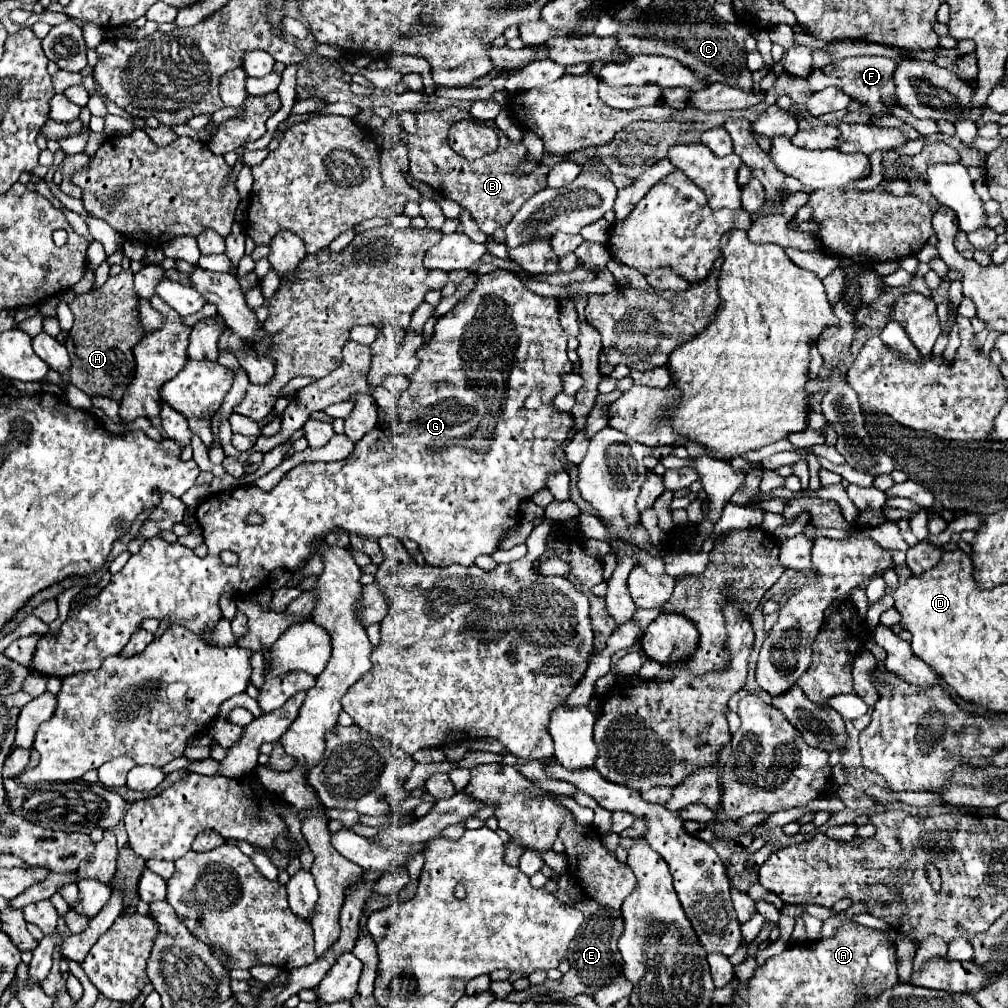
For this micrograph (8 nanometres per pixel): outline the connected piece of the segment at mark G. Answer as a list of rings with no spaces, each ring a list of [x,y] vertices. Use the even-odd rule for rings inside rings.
[[[495,270],[489,274],[483,274],[477,282],[477,286],[473,288],[473,292],[469,296],[465,296],[451,312],[447,312],[445,316],[441,316],[435,324],[435,334],[429,342],[425,342],[415,356],[419,358],[419,366],[417,370],[409,376],[409,388],[403,390],[397,396],[397,410],[391,414],[391,418],[383,424],[383,426],[375,426],[371,432],[367,432],[359,442],[355,442],[355,450],[339,462],[309,462],[309,464],[299,464],[297,468],[289,470],[281,482],[271,490],[265,492],[259,486],[237,486],[229,492],[221,492],[221,494],[211,494],[205,502],[199,504],[197,508],[197,522],[205,534],[205,544],[209,548],[209,554],[205,558],[199,558],[194,554],[194,551],[180,545],[179,543],[165,542],[163,538],[153,538],[153,540],[145,540],[145,544],[141,546],[141,550],[137,554],[133,554],[127,564],[111,576],[109,584],[93,598],[83,598],[83,600],[73,600],[71,602],[71,610],[69,610],[69,618],[65,620],[65,624],[61,626],[61,630],[57,634],[45,634],[41,636],[33,660],[29,664],[31,672],[39,672],[45,676],[71,676],[77,672],[89,672],[89,670],[97,670],[103,660],[107,656],[115,656],[121,654],[121,650],[125,648],[125,644],[129,642],[129,638],[135,634],[135,630],[139,628],[141,620],[145,618],[169,618],[173,624],[185,626],[195,634],[203,634],[203,630],[213,628],[215,622],[222,618],[221,609],[219,607],[219,598],[223,594],[233,594],[233,596],[245,596],[245,594],[261,594],[267,586],[269,586],[269,578],[271,572],[281,568],[281,570],[299,570],[301,566],[307,564],[307,560],[311,558],[313,550],[315,550],[315,542],[325,540],[325,536],[329,532],[347,532],[347,534],[359,534],[359,536],[367,536],[371,540],[379,540],[381,536],[395,536],[399,540],[409,538],[413,542],[419,544],[419,550],[425,558],[427,564],[431,566],[451,566],[451,564],[461,564],[461,566],[471,566],[475,562],[475,558],[479,554],[493,554],[499,546],[499,542],[505,538],[505,534],[515,528],[519,524],[519,508],[523,500],[529,500],[535,492],[547,488],[547,478],[553,474],[559,474],[565,470],[563,462],[555,456],[557,448],[563,448],[569,442],[569,432],[573,432],[575,426],[575,416],[571,412],[561,412],[553,406],[553,398],[563,390],[563,374],[573,372],[573,362],[567,358],[567,334],[561,328],[559,322],[559,312],[557,312],[557,300],[555,298],[545,298],[545,296],[537,296],[533,294],[529,288],[525,288],[525,284],[519,282],[519,278],[509,272],[509,270]],[[495,392],[551,392],[551,396],[495,396]],[[251,512],[257,512],[263,516],[261,524],[247,524],[247,518]],[[221,550],[233,550],[239,556],[239,562],[235,566],[225,566],[219,560],[219,552]]]

